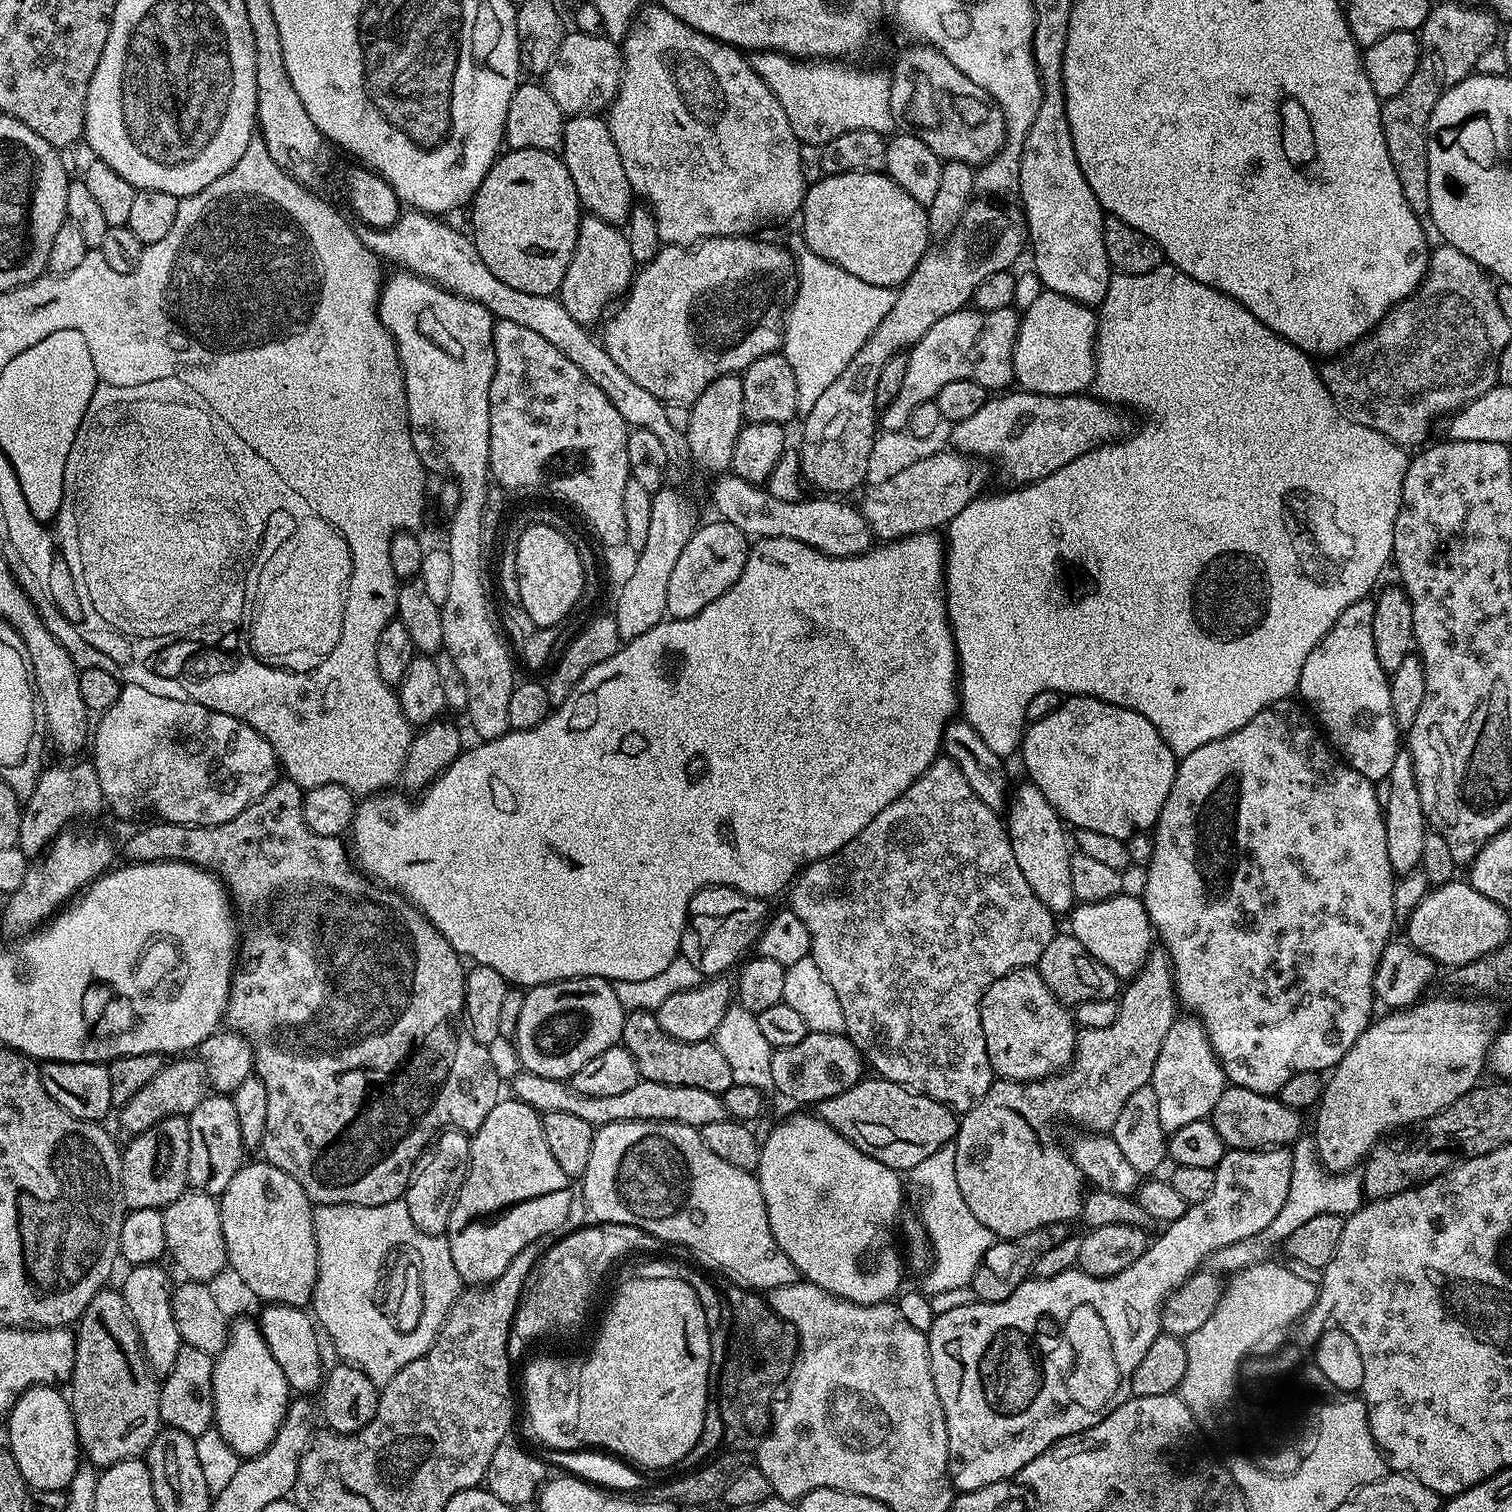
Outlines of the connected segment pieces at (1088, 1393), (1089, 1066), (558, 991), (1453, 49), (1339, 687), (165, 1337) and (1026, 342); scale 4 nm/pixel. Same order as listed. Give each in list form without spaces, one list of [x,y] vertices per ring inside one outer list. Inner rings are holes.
[[[1287,1147],[1265,1148],[1263,1150],[1228,1150],[1225,1151],[1222,1162],[1217,1166],[1214,1178],[1214,1194],[1197,1204],[1189,1204],[1186,1214],[1174,1223],[1163,1229],[1160,1237],[1153,1239],[1142,1258],[1126,1270],[1113,1276],[1091,1276],[1081,1272],[1079,1267],[1066,1270],[1062,1274],[1054,1274],[1043,1278],[1029,1278],[1022,1282],[1002,1302],[981,1304],[979,1302],[970,1306],[958,1306],[958,1310],[946,1310],[946,1314],[938,1316],[927,1332],[928,1349],[930,1350],[930,1366],[934,1374],[934,1386],[938,1390],[938,1398],[942,1398],[942,1410],[946,1414],[946,1434],[950,1438],[950,1458],[948,1459],[948,1473],[952,1479],[952,1487],[957,1493],[978,1490],[982,1486],[990,1486],[990,1482],[999,1480],[1012,1480],[1031,1460],[1038,1458],[1051,1444],[1056,1444],[1062,1438],[1073,1436],[1079,1432],[1090,1430],[1102,1422],[1118,1406],[1125,1404],[1132,1396],[1132,1371],[1142,1362],[1146,1350],[1150,1350],[1150,1342],[1162,1335],[1160,1323],[1160,1310],[1168,1295],[1182,1286],[1192,1273],[1201,1267],[1204,1259],[1222,1251],[1234,1242],[1242,1242],[1270,1226],[1274,1222],[1278,1210],[1282,1210],[1282,1202],[1286,1202],[1290,1190],[1290,1174],[1292,1173],[1292,1154]]]
[[[1153,950],[1148,954],[1148,960],[1144,963],[1143,969],[1131,977],[1132,984],[1123,989],[1118,996],[1118,1011],[1114,1022],[1102,1030],[1086,1030],[1080,1028],[1076,1034],[1076,1055],[1073,1056],[1071,1064],[1063,1072],[1057,1072],[1055,1076],[1048,1076],[1044,1080],[1006,1080],[1003,1078],[993,1079],[990,1090],[978,1101],[970,1111],[963,1113],[959,1117],[956,1126],[956,1157],[954,1158],[954,1174],[958,1178],[958,1190],[962,1190],[962,1198],[966,1198],[966,1206],[974,1213],[974,1218],[986,1226],[986,1230],[992,1232],[993,1237],[1001,1240],[1013,1240],[1022,1234],[1030,1234],[1030,1230],[1038,1230],[1042,1226],[1051,1224],[1067,1225],[1068,1220],[1072,1220],[1081,1215],[1082,1205],[1086,1195],[1086,1181],[1083,1174],[1078,1170],[1078,1166],[1073,1164],[1069,1153],[1064,1152],[1058,1145],[1052,1141],[1052,1123],[1055,1120],[1068,1120],[1072,1124],[1077,1124],[1077,1129],[1087,1130],[1090,1132],[1107,1133],[1118,1122],[1118,1114],[1122,1114],[1122,1106],[1126,1106],[1130,1094],[1134,1090],[1145,1087],[1152,1079],[1154,1062],[1158,1062],[1158,1050],[1162,1050],[1162,1038],[1166,1038],[1166,1030],[1178,1019],[1178,1001],[1176,998],[1176,986],[1172,982],[1172,962],[1168,958],[1168,953],[1163,950]]]
[[[575,976],[572,980],[556,980],[553,984],[540,984],[524,992],[522,1014],[518,1014],[518,1026],[514,1043],[516,1056],[520,1059],[519,1067],[526,1072],[563,1081],[571,1081],[572,1076],[590,1062],[590,1058],[598,1058],[615,1044],[621,1043],[620,1035],[626,1009],[618,1002],[618,994],[613,981],[604,980],[601,976]]]
[[[1433,3],[1428,10],[1428,22],[1426,33],[1426,51],[1421,55],[1420,65],[1414,70],[1410,82],[1406,82],[1405,88],[1393,96],[1387,97],[1380,105],[1380,117],[1382,118],[1382,130],[1386,138],[1386,146],[1390,154],[1390,162],[1394,162],[1394,174],[1398,174],[1398,182],[1402,186],[1402,198],[1417,214],[1427,213],[1430,206],[1430,158],[1428,157],[1428,127],[1430,126],[1430,114],[1434,114],[1434,106],[1446,90],[1453,88],[1458,82],[1462,82],[1467,76],[1473,75],[1476,70],[1478,57],[1490,50],[1490,46],[1498,43],[1502,28],[1499,28],[1497,17],[1491,11],[1479,6],[1467,8],[1464,4],[1436,4]]]
[[[1365,598],[1354,602],[1354,606],[1348,606],[1342,612],[1338,622],[1334,622],[1334,626],[1322,638],[1322,642],[1314,646],[1314,650],[1310,650],[1310,658],[1306,658],[1306,666],[1302,666],[1298,696],[1301,696],[1299,699],[1310,709],[1327,743],[1335,749],[1343,763],[1358,770],[1358,774],[1362,774],[1367,780],[1384,782],[1390,774],[1390,766],[1394,766],[1394,758],[1401,747],[1402,736],[1392,717],[1389,673],[1385,672],[1378,662],[1378,654],[1374,654],[1375,609],[1375,603]]]
[[[159,1263],[137,1264],[129,1267],[124,1276],[124,1288],[122,1295],[128,1313],[132,1315],[138,1334],[140,1345],[144,1348],[144,1359],[148,1361],[149,1368],[157,1377],[168,1375],[174,1366],[174,1358],[178,1358],[178,1350],[182,1347],[182,1341],[178,1334],[176,1319],[172,1313],[172,1292],[168,1288],[168,1276],[160,1269]]]
[[[1043,292],[1021,315],[1012,355],[1015,383],[1023,391],[1042,393],[1044,396],[1079,395],[1087,391],[1096,376],[1097,323],[1097,313],[1089,305],[1080,304],[1057,292]]]

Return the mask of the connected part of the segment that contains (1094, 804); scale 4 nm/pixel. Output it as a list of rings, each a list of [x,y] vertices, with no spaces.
[[[1068,696],[1054,714],[1031,721],[1022,736],[1022,752],[1023,748],[1027,779],[1042,790],[1061,820],[1071,827],[1073,824],[1073,829],[1098,830],[1098,834],[1125,842],[1136,833],[1155,829],[1166,794],[1170,794],[1176,777],[1178,757],[1162,742],[1158,730],[1142,714],[1108,704],[1096,696]]]

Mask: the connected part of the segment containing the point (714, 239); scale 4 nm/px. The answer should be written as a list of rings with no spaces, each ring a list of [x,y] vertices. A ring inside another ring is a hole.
[[[748,234],[710,236],[691,247],[670,244],[633,275],[621,308],[611,313],[612,320],[603,321],[602,343],[606,354],[642,390],[650,390],[659,400],[688,406],[710,382],[743,373],[758,358],[781,351],[784,322],[796,297],[796,256],[768,240],[752,239],[756,238]]]

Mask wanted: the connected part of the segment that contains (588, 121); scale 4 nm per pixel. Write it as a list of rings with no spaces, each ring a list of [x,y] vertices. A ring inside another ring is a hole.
[[[603,115],[568,116],[565,119],[562,159],[566,170],[570,170],[570,178],[574,178],[574,190],[578,190],[583,211],[602,218],[604,222],[627,225],[628,215],[634,207],[634,193]]]

